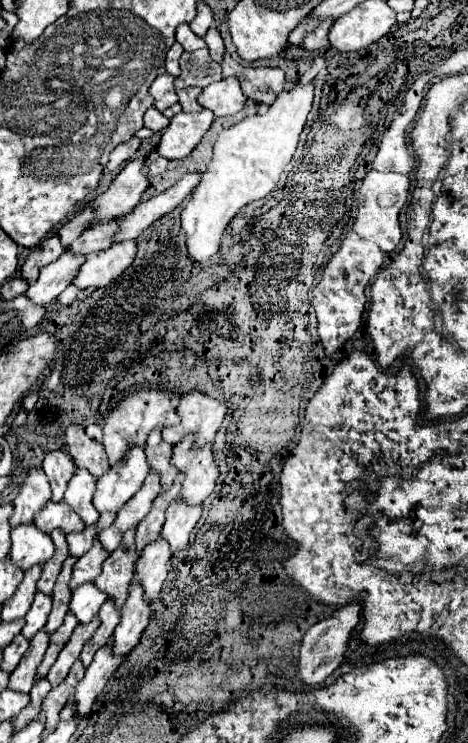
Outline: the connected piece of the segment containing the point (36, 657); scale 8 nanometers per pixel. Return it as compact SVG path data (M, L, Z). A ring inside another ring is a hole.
M42 628L32 640L30 640L30 648L26 650L26 654L22 656L20 664L16 666L16 670L10 674L10 684L8 688L18 690L18 692L30 692L32 684L34 684L34 676L36 676L36 668L40 666L44 652L48 648L48 634Z

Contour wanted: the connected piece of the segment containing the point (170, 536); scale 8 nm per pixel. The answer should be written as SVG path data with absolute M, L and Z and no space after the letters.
M174 500L166 510L166 522L162 528L162 536L170 542L172 552L180 552L188 546L190 532L202 516L202 504L190 506L184 500Z

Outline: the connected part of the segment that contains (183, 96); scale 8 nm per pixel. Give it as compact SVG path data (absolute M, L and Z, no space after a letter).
M186 88L186 90L176 90L178 102L184 108L184 112L200 112L202 106L196 104L196 98L200 94L200 88Z

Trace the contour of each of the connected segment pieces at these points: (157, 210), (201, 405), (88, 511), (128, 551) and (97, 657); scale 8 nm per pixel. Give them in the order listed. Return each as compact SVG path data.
M186 174L174 186L164 190L162 194L138 204L130 214L126 214L120 220L118 232L112 236L112 242L136 240L152 222L156 222L158 218L172 212L192 192L192 188L200 182L200 176L202 174Z
M192 390L180 398L178 404L178 416L180 422L176 426L164 428L162 436L170 444L178 444L182 436L196 434L198 444L206 444L208 440L214 440L228 408L224 402L208 396L206 392Z
M76 468L74 476L68 482L64 500L74 508L74 512L78 512L78 516L84 520L86 526L98 520L98 512L92 504L94 490L96 490L96 478L84 468Z
M134 528L126 532L122 544L106 558L100 576L94 580L96 588L106 592L108 598L112 598L118 604L118 608L126 602L128 586L134 578L134 566L140 558L140 552L136 550L134 544L134 534L136 534Z
M106 644L102 650L94 654L92 664L86 668L84 678L76 686L76 694L74 694L76 716L86 716L90 712L94 700L104 690L108 678L116 672L122 660L126 660L126 656L116 656L112 652L112 644Z

